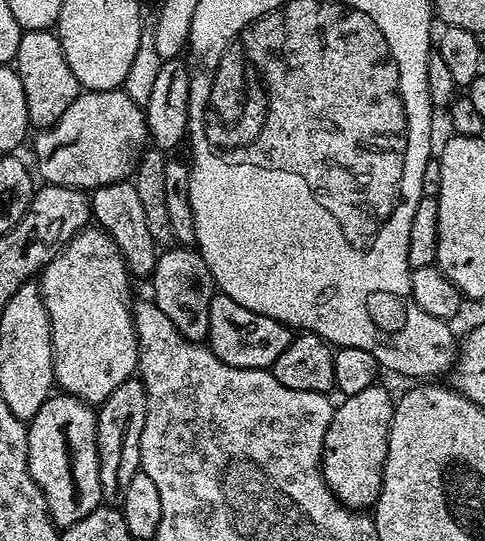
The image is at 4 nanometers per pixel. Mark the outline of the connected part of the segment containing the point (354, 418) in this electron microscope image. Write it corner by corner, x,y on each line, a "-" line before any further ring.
375,383
371,387
367,387
363,391
359,391
359,395
351,395
350,397
345,397
342,400
342,405
338,404
333,411
333,418
331,423
327,427
327,435
323,439
323,447
321,448
321,474
323,479
327,483
329,490
335,494
338,501
347,509
357,510
357,511
369,511
374,508
377,504
377,497
381,493
381,484
383,483
383,467
385,466
385,460
387,459
387,439
389,438
389,424
393,418
393,406
395,404
394,398
391,396
389,398
389,393
387,390
381,386
381,383

